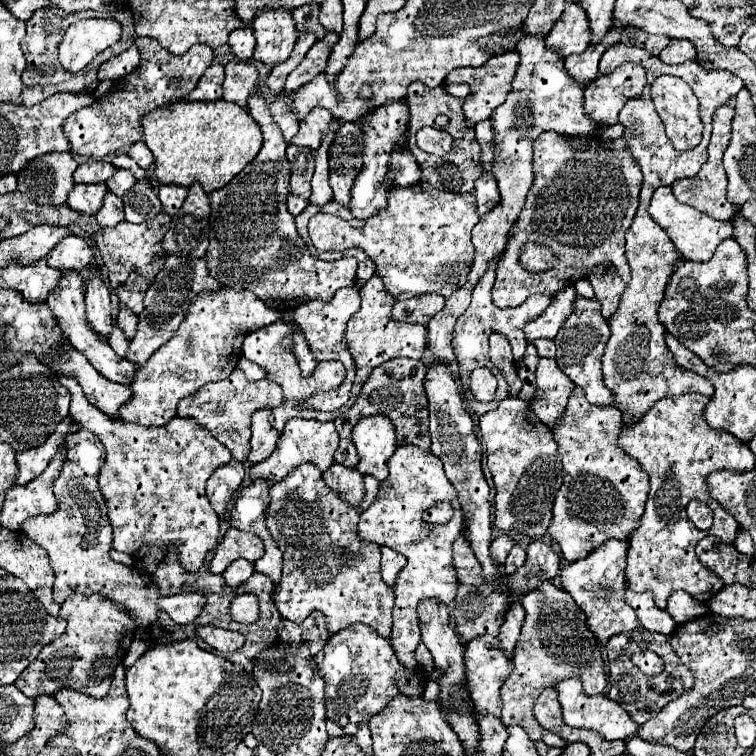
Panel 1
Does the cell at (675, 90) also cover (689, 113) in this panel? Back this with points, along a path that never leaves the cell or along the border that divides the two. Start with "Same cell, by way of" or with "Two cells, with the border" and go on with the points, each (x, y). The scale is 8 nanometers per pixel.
Same cell, by way of (680, 102)

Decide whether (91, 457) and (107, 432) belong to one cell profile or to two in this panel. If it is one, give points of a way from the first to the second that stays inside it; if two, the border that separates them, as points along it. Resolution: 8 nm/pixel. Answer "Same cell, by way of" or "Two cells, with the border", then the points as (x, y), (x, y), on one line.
Two cells, with the border (77, 426), (84, 427), (95, 433), (101, 440), (101, 443), (103, 443), (104, 450), (106, 450), (106, 459), (104, 460), (98, 482), (108, 509)

